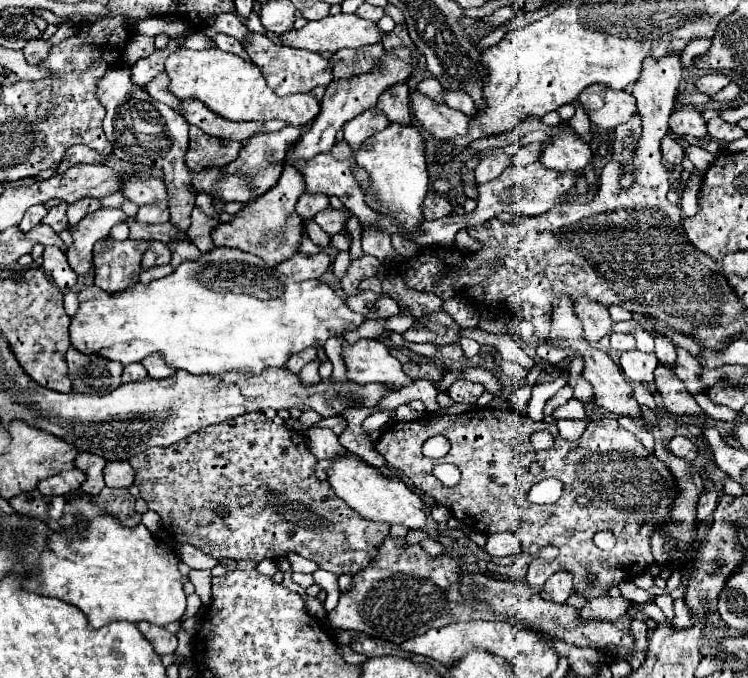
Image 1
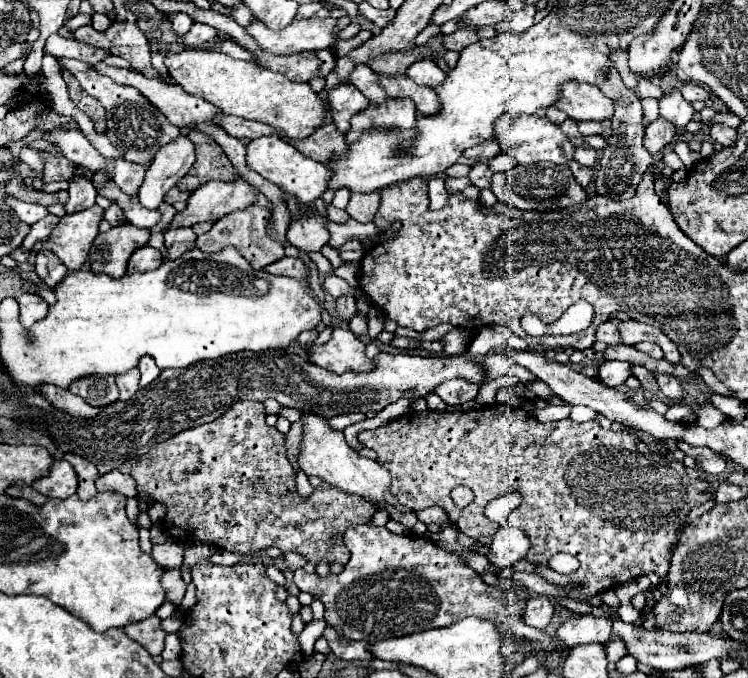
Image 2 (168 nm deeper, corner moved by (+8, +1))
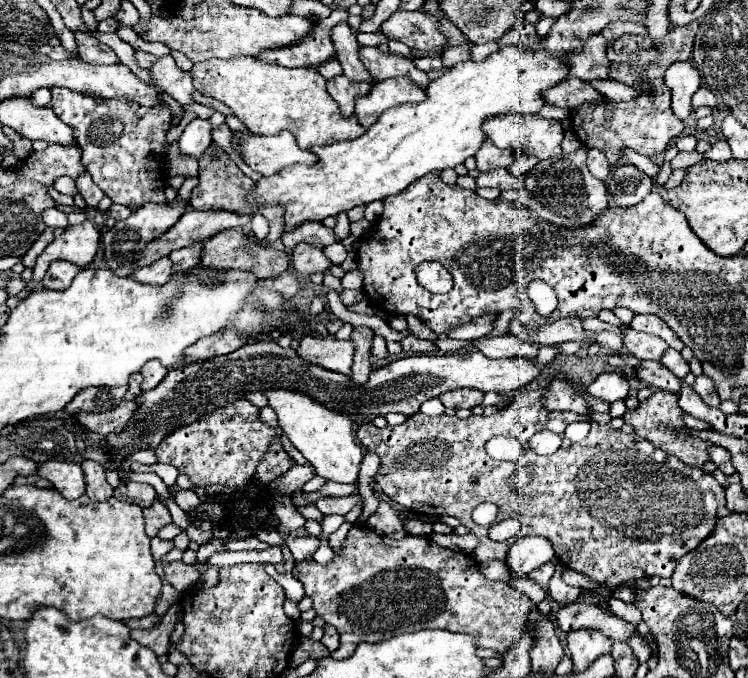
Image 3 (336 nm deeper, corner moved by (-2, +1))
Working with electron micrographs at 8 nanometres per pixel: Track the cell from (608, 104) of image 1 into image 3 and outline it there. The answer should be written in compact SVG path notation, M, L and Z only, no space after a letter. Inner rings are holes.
M568 76L568 80L560 80L560 84L548 88L544 92L544 102L560 108L576 108L584 102L598 102L604 100L602 94L598 94L588 82L582 82L574 76Z

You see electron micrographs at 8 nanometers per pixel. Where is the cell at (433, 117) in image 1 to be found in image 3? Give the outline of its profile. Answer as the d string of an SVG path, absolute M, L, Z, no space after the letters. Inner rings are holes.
M362 46L360 48L360 60L364 60L364 66L368 68L368 72L372 74L374 80L408 76L416 84L420 84L422 88L426 88L430 82L426 72L418 70L410 58L400 56L400 54L390 54L390 52L382 52L378 48Z

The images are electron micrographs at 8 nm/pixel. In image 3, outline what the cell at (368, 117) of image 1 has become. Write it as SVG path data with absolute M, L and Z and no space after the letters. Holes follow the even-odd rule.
M344 74L332 78L326 82L328 94L338 102L340 110L344 116L350 116L354 112L354 102L358 96L364 96L370 92L372 84L364 84L364 82L356 82L356 80L348 80Z

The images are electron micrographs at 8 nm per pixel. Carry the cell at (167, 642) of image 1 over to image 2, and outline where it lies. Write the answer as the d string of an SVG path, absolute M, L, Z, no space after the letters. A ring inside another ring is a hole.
M150 616L150 618L146 618L146 620L132 622L132 624L128 624L128 626L124 628L124 632L126 632L132 640L136 640L138 644L142 644L152 656L162 654L166 632L162 630L158 616Z

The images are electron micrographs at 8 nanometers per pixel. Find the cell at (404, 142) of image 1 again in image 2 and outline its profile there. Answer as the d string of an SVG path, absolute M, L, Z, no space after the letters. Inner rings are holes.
M388 98L384 104L370 104L364 112L356 114L350 120L352 128L346 134L346 142L354 144L360 140L360 136L368 130L414 130L416 124L416 106L408 98Z

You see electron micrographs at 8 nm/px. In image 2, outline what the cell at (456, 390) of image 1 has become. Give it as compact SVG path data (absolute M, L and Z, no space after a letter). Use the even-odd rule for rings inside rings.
M446 380L434 390L446 404L464 404L478 396L478 384L470 384L468 380Z

